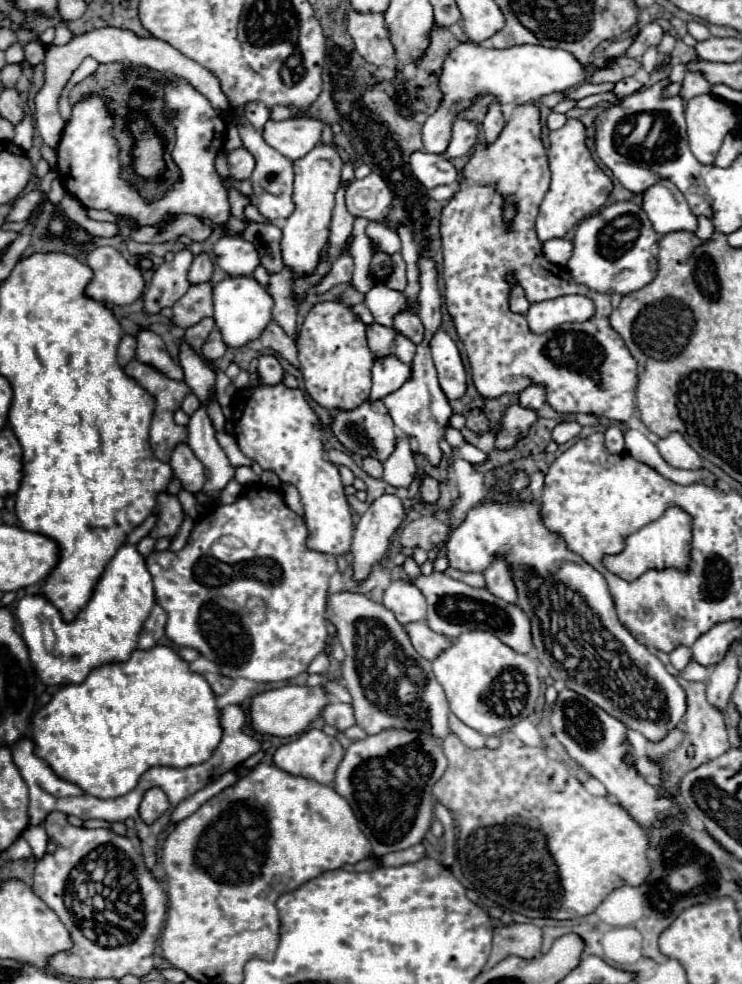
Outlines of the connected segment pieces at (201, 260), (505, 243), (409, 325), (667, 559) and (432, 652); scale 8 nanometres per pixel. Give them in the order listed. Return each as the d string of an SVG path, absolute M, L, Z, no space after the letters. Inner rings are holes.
M199 254L195 256L191 270L189 270L189 282L191 284L201 284L201 282L209 282L213 274L213 262L209 258L209 254Z
M533 104L517 106L499 140L491 146L477 146L463 168L459 192L443 208L445 304L459 340L465 344L473 384L481 396L519 394L533 382L541 382L547 386L547 402L557 412L589 412L615 422L627 422L637 412L637 360L609 324L613 294L601 294L573 282L565 266L553 264L543 256L535 234L535 218L549 180L539 110ZM505 200L517 206L511 230L503 222L501 204ZM507 272L515 274L531 304L551 300L555 294L583 294L593 300L597 312L585 324L563 324L547 334L533 334L525 316L509 310L507 292L511 286L505 282Z
M401 312L399 316L395 316L393 328L401 334L405 334L407 338L411 338L415 344L423 342L425 336L425 326L421 322L421 318L417 314L409 314L409 312Z
M669 508L663 518L647 524L639 532L631 534L625 542L625 550L615 556L605 556L603 564L623 580L635 580L649 568L681 568L689 564L689 542L691 542L691 516L681 508Z
M413 622L413 624L403 624L405 632L409 634L411 644L415 646L415 650L425 658L425 660L435 660L449 644L451 640L435 634L425 622Z

